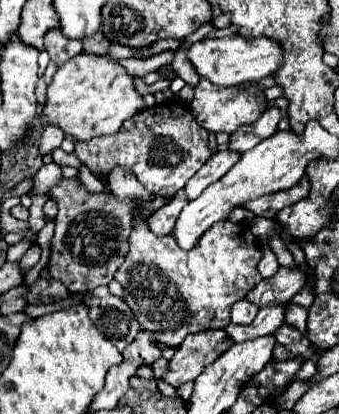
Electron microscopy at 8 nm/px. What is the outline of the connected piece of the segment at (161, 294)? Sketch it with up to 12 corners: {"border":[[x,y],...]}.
{"border":[[137,215],[115,273],[157,341],[225,329],[261,281],[249,225],[185,251]]}

